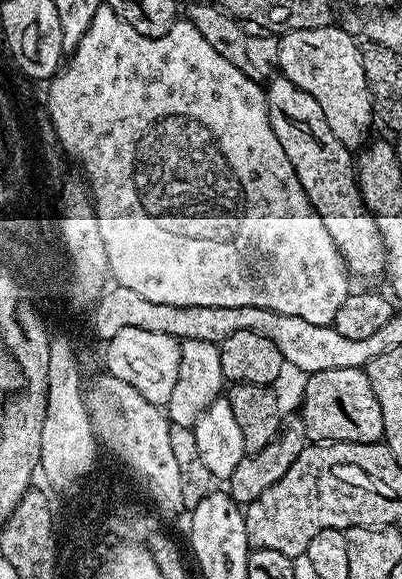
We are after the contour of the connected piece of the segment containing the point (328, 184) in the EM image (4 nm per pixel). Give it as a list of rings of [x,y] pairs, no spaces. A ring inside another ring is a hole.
[[[281,76],[269,79],[264,93],[272,132],[276,132],[276,140],[280,140],[280,148],[284,148],[284,156],[288,156],[308,196],[310,207],[322,218],[324,228],[328,228],[328,236],[332,236],[336,248],[346,259],[349,273],[355,279],[374,278],[377,274],[381,275],[386,269],[384,240],[380,236],[377,218],[362,204],[362,194],[358,191],[356,162],[351,151],[340,140],[336,140],[336,136],[332,136],[332,128],[328,128],[328,120],[324,120],[324,112],[311,94],[296,88],[296,84],[292,84],[287,78]]]

